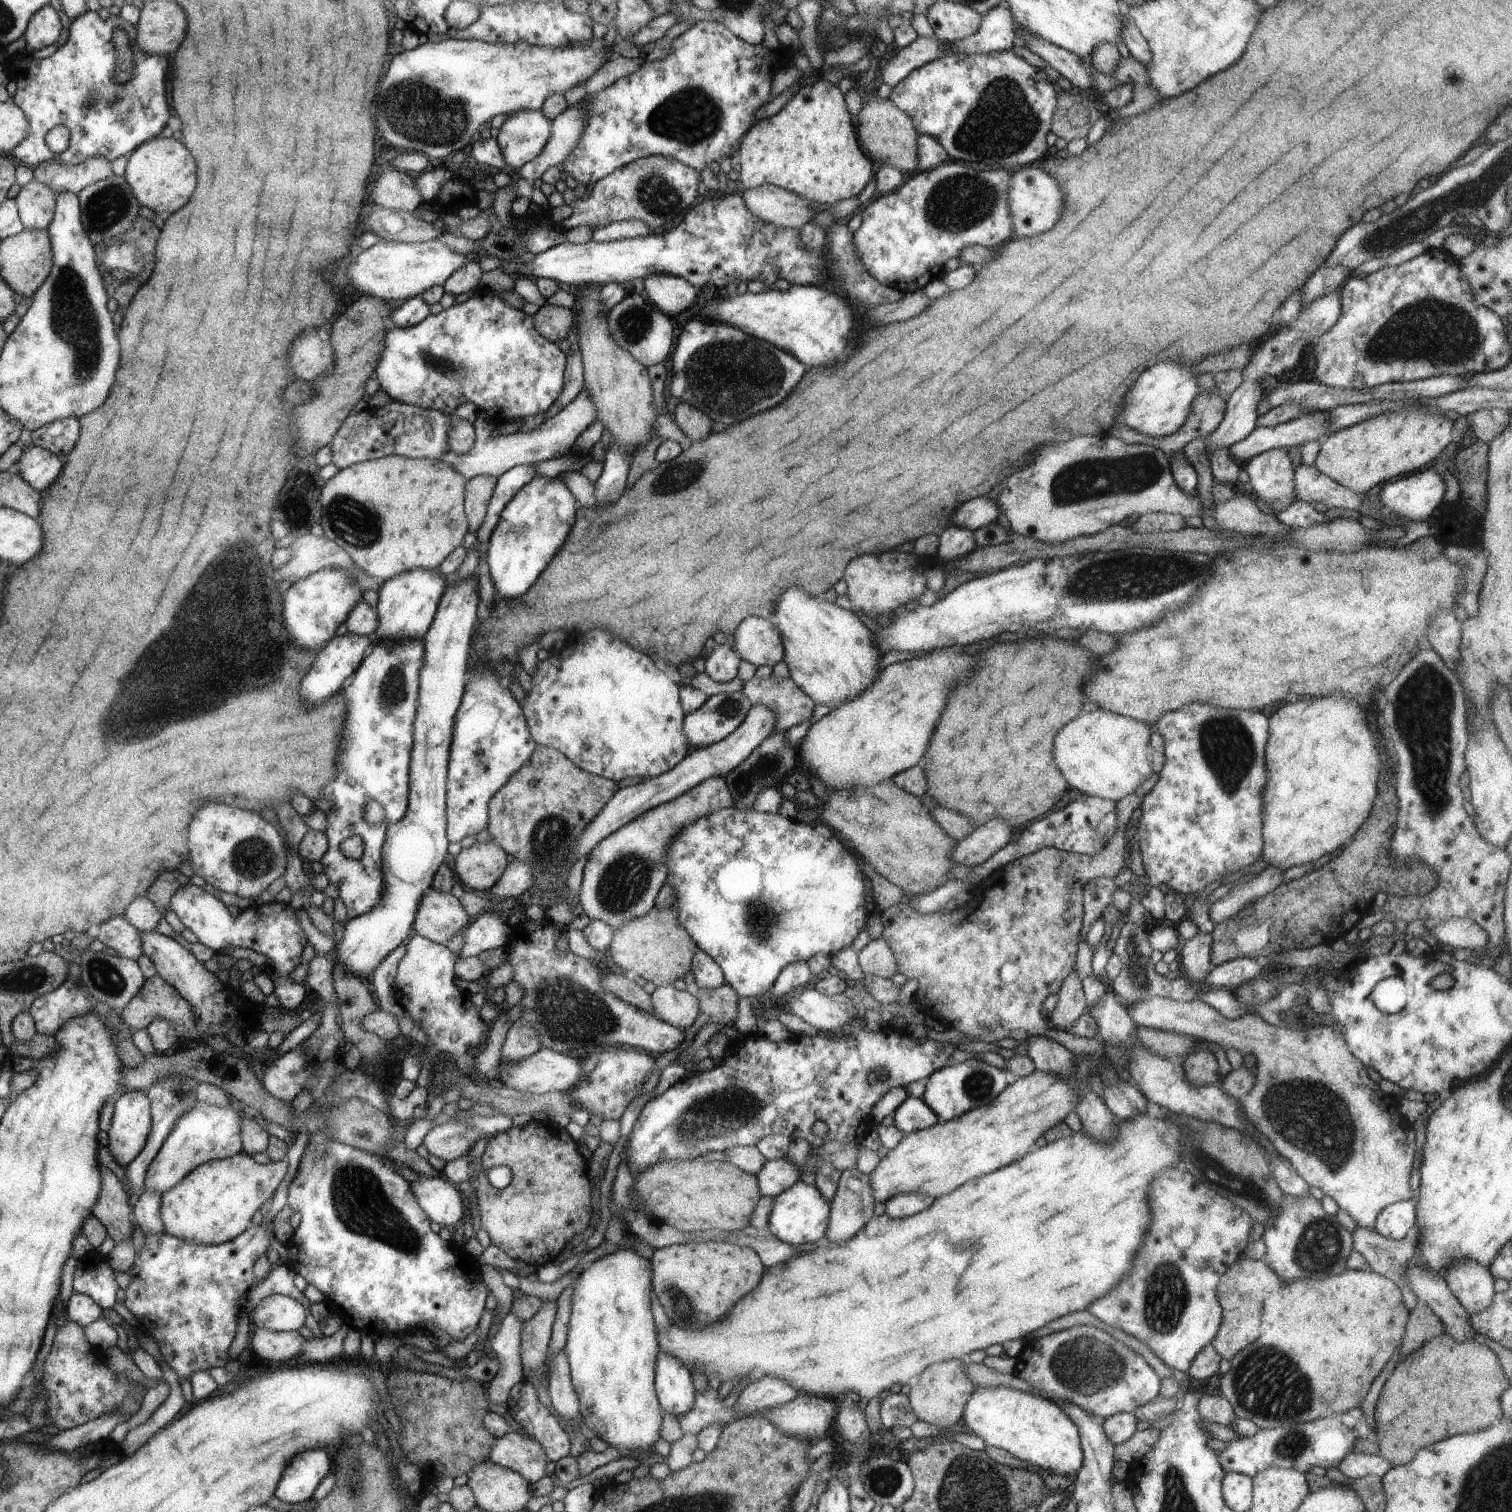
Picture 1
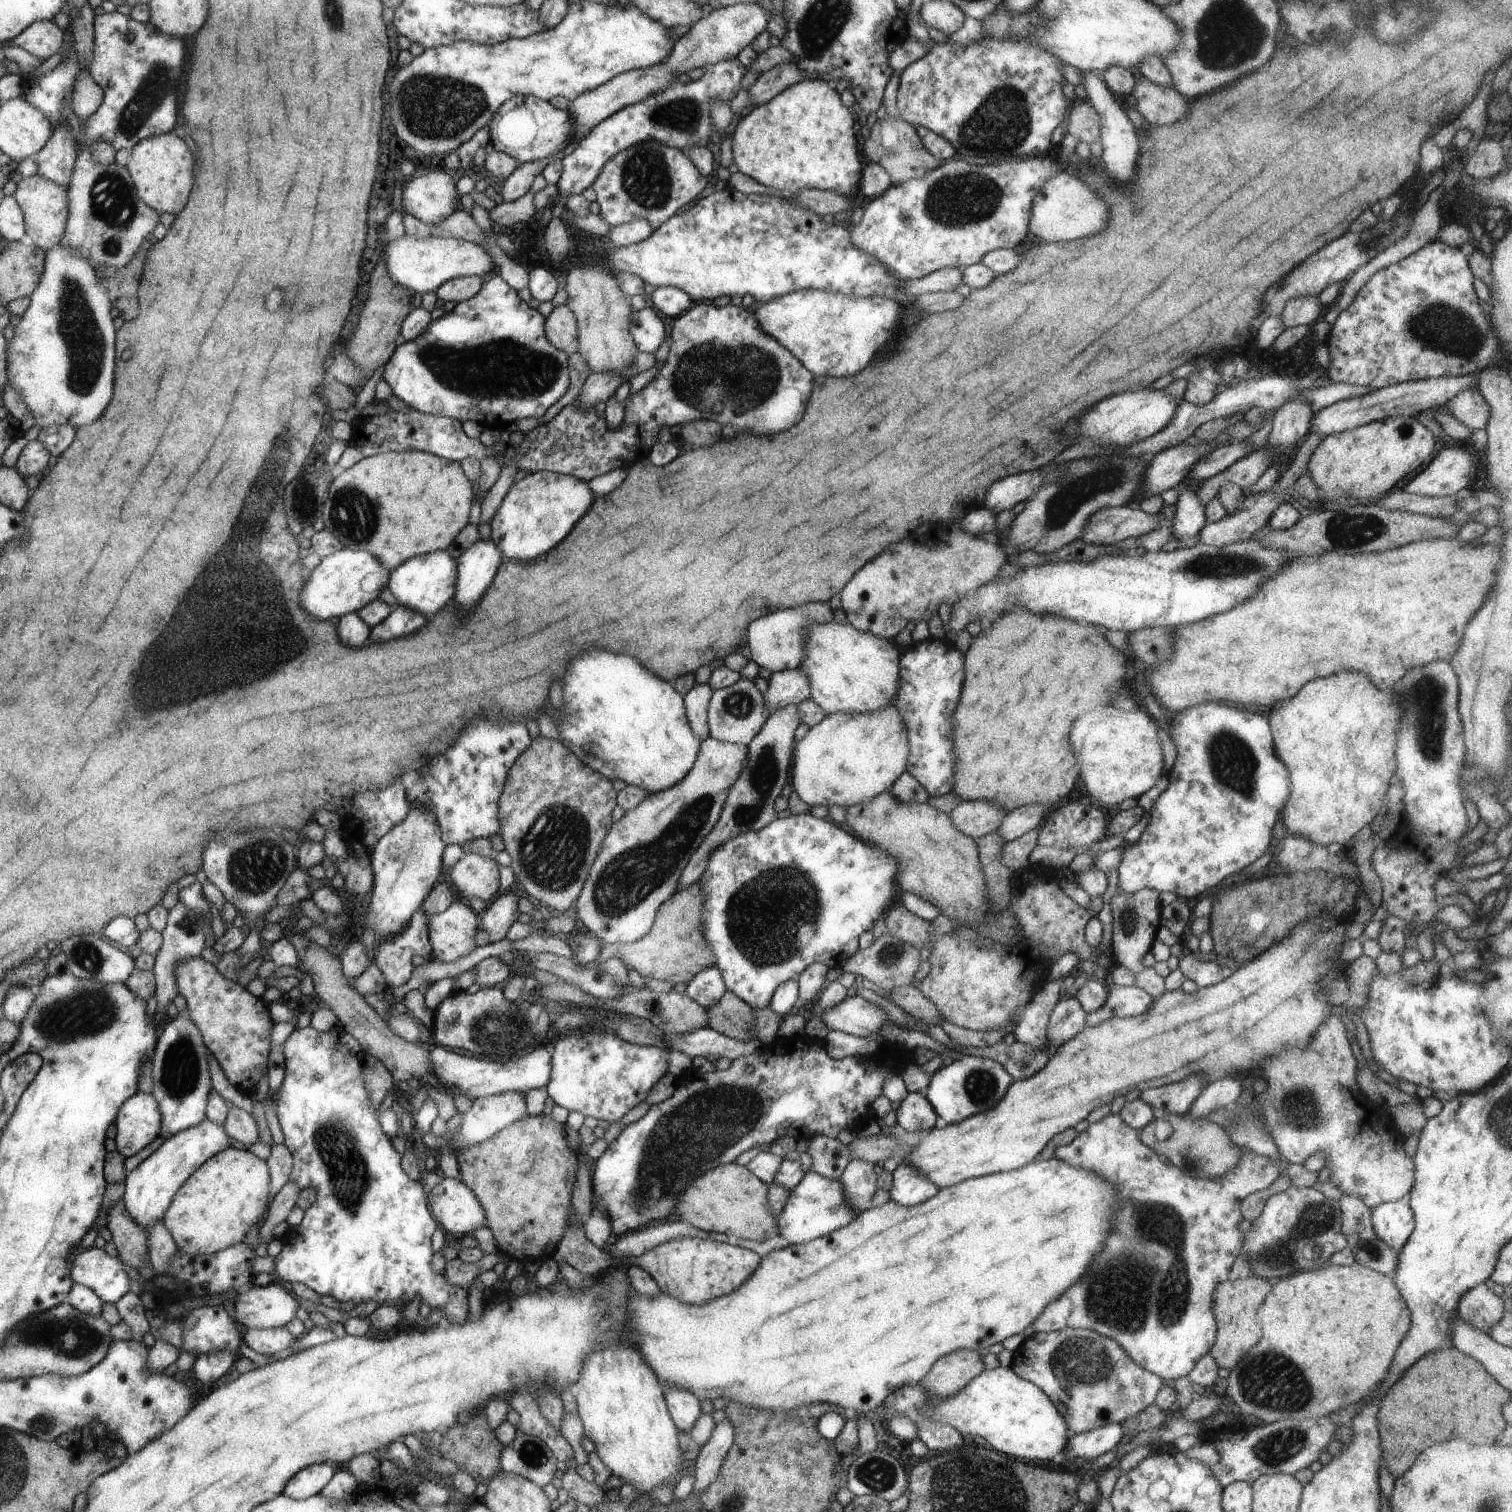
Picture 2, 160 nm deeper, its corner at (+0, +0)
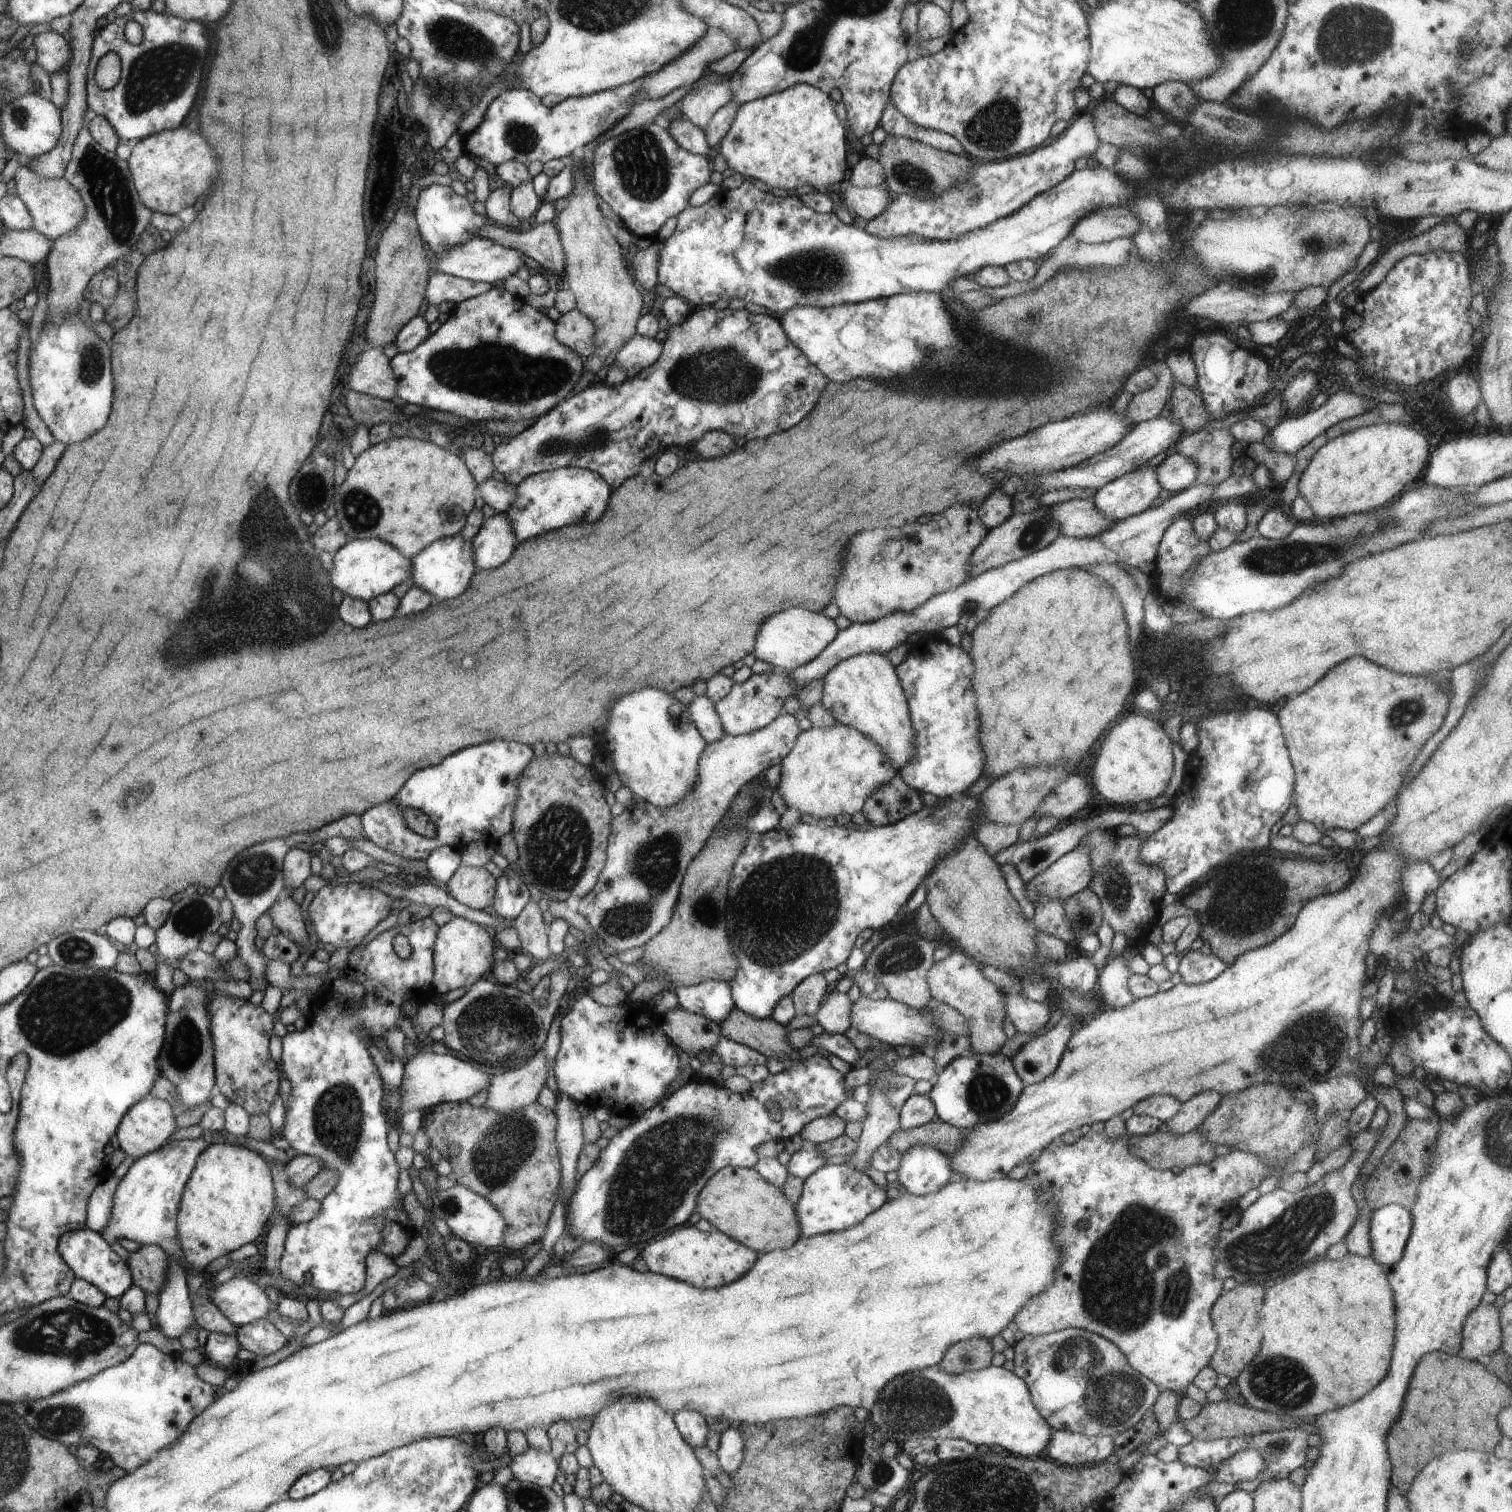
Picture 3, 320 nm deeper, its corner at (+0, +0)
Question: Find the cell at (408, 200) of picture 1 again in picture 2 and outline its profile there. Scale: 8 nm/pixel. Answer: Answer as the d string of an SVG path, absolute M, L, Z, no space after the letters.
M441 168L413 178L401 188L402 210L431 225L440 225L456 212L454 178Z

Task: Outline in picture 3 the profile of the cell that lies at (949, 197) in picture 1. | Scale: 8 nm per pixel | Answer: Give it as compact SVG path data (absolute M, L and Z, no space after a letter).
M1079 113L1059 137L1053 138L1044 146L1003 161L984 164L974 161L968 182L960 183L937 197L920 199L905 194L895 196L880 216L868 221L865 229L880 238L916 235L933 241L957 239L971 230L988 226L995 220L1016 212L1037 194L1042 194L1062 182L1072 174L1074 162L1080 156L1090 159L1100 143L1093 114Z

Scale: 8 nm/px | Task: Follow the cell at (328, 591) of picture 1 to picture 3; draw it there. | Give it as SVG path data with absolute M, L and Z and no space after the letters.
M381 538L352 539L349 540L338 552L334 554L334 567L331 574L331 581L334 588L342 591L344 596L348 595L370 602L373 598L390 593L395 586L401 582L409 581L412 578L412 558L407 557L398 547Z

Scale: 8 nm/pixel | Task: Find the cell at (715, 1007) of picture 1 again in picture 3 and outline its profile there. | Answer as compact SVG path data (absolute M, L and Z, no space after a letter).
M734 1006L720 1026L723 1036L731 1041L749 1046L769 1060L782 1060L786 1071L803 1064L803 1059L788 1040L789 1030L772 1018L758 1020Z

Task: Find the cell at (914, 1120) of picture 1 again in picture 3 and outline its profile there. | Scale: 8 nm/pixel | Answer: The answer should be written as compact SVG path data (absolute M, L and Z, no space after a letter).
M911 1094L900 1106L899 1125L902 1129L913 1129L935 1120L937 1112L928 1095Z

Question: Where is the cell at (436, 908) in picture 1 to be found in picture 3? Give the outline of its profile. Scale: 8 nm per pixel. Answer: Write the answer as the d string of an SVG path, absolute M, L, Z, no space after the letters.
M452 917L452 920L439 927L439 934L435 944L435 987L438 994L456 990L456 988L470 988L476 981L480 981L493 970L494 967L494 938L490 929L462 917Z

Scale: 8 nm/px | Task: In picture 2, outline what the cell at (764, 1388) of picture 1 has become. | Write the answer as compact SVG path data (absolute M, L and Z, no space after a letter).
M728 1420L716 1425L712 1436L701 1448L696 1466L691 1470L695 1480L693 1483L693 1494L699 1497L710 1486L711 1482L721 1471L726 1453L730 1450L736 1436L736 1429Z

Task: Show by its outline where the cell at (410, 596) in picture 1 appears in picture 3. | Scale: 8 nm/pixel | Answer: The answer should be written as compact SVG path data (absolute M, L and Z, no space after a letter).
M461 533L434 541L426 549L412 558L412 578L410 584L421 586L435 596L435 602L460 596L471 584L477 570L473 542Z

